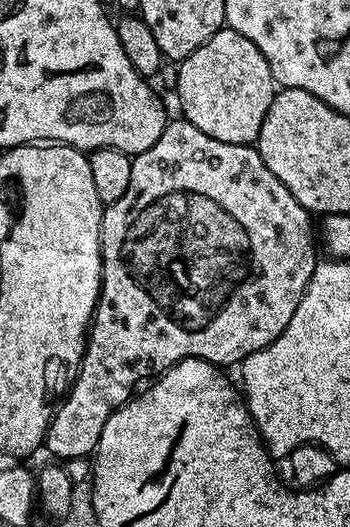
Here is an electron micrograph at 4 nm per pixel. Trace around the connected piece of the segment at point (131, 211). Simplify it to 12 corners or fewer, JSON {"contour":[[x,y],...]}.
{"contour":[[170,119],[102,211],[44,451],[283,334],[319,262],[256,147]]}

